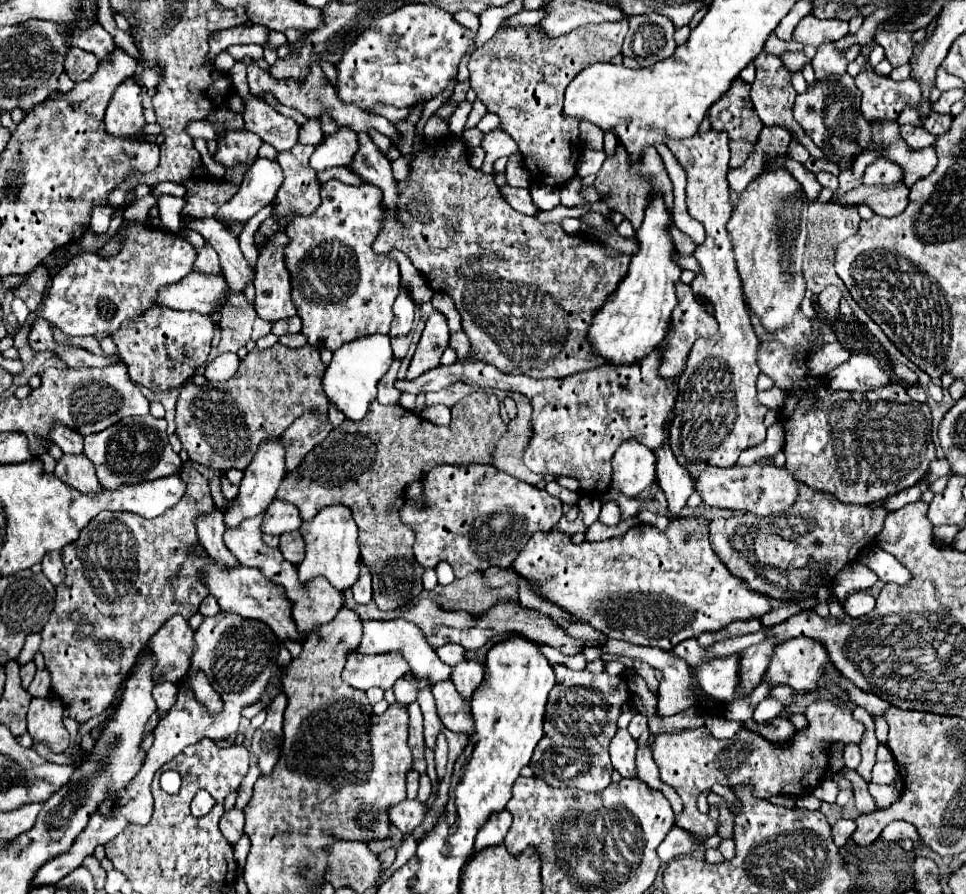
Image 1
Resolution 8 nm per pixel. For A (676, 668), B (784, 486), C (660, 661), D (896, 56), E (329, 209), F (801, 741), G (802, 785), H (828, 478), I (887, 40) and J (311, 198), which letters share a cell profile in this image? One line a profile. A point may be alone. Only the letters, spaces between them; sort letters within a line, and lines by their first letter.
A C
B
D I
E
F G
H
J

